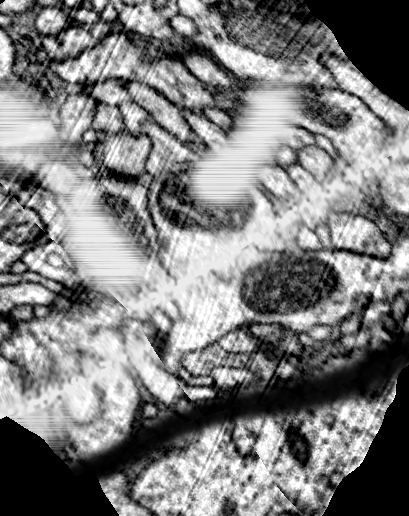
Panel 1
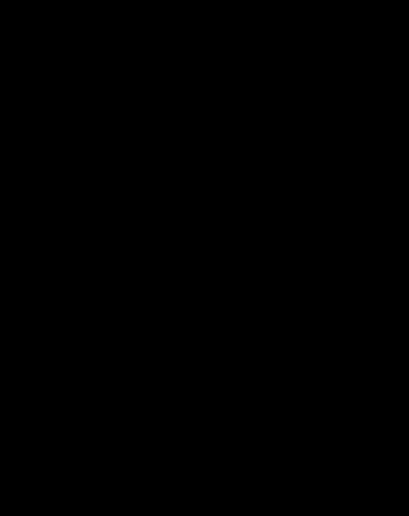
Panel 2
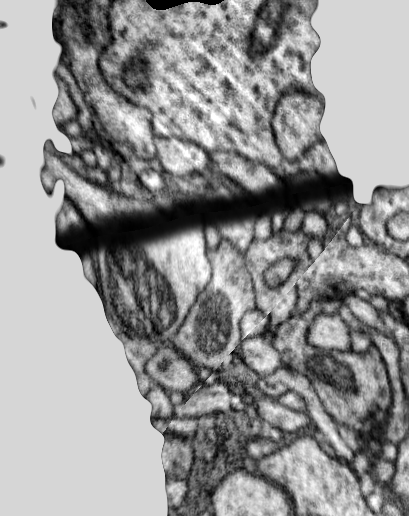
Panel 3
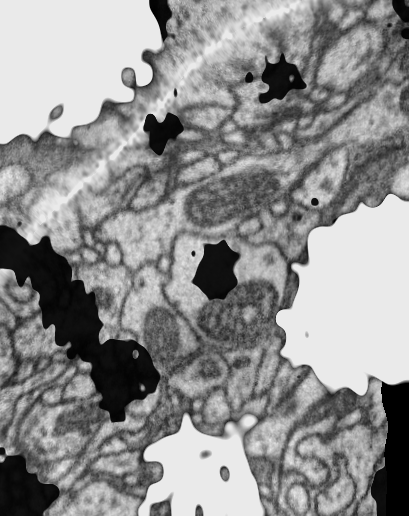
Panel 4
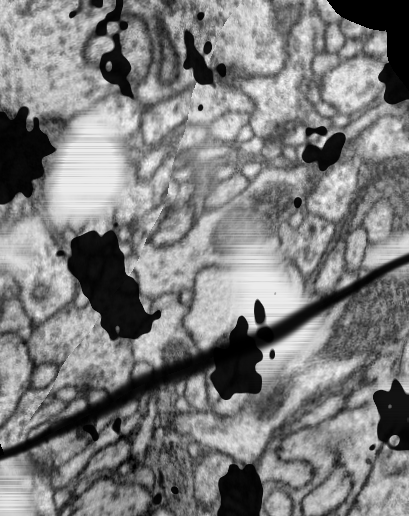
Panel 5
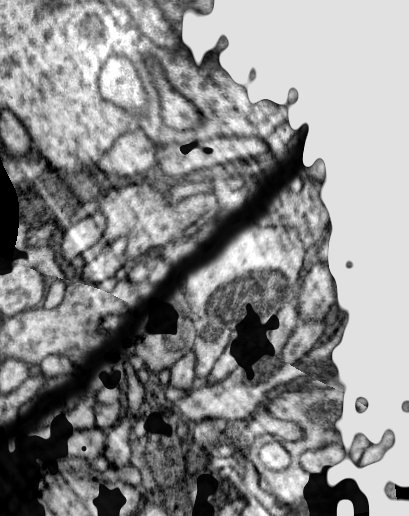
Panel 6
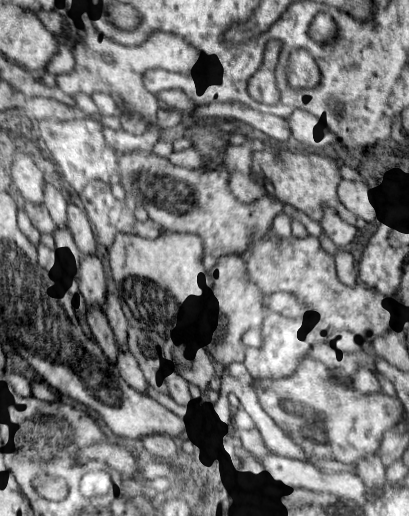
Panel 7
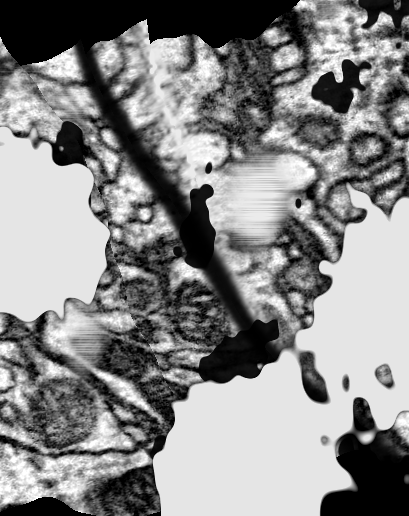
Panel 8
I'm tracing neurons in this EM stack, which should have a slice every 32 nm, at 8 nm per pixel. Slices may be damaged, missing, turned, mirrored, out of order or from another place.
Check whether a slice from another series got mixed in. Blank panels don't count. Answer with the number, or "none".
none

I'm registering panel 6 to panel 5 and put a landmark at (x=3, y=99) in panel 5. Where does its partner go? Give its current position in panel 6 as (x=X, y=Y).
(x=34, y=141)

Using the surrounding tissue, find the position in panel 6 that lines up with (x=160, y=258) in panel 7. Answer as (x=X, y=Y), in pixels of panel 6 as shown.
(x=243, y=247)

